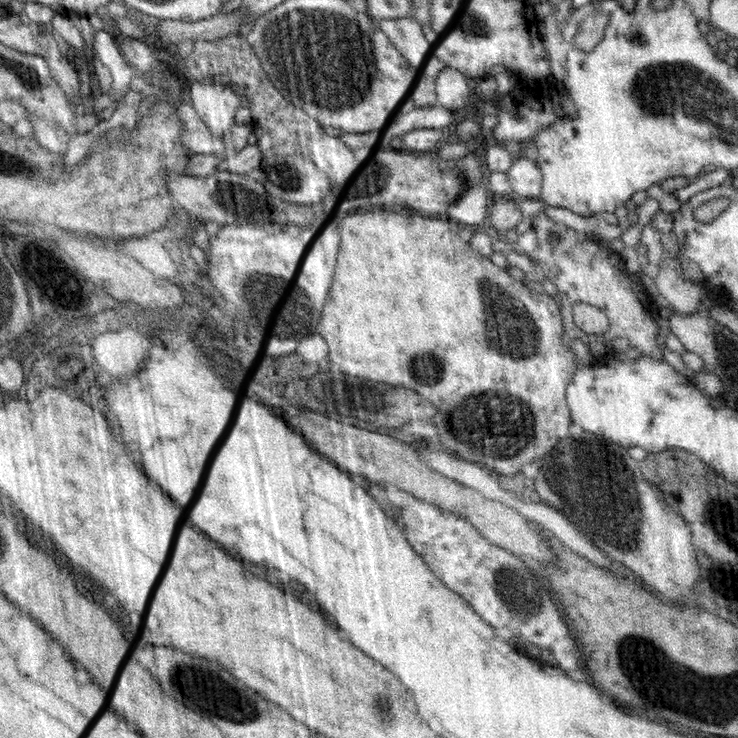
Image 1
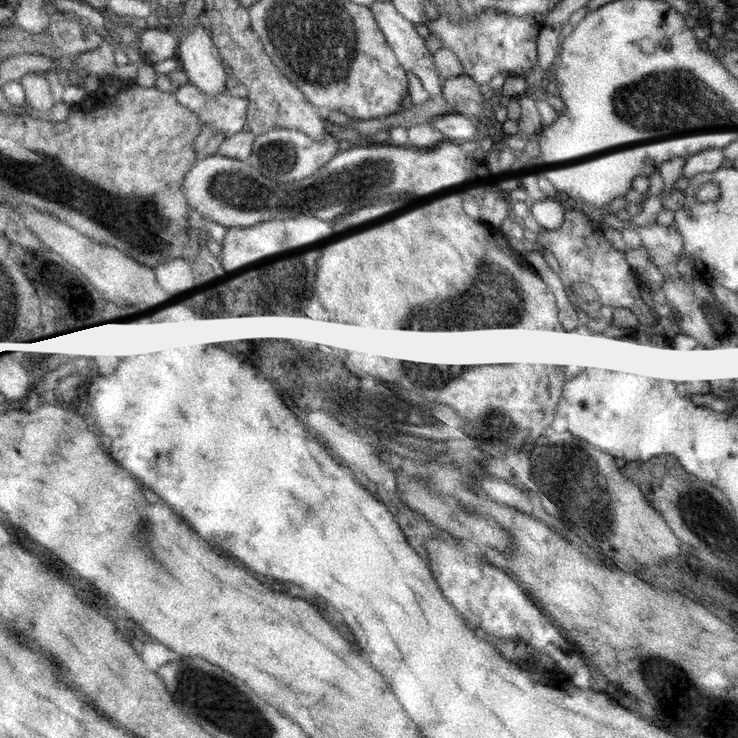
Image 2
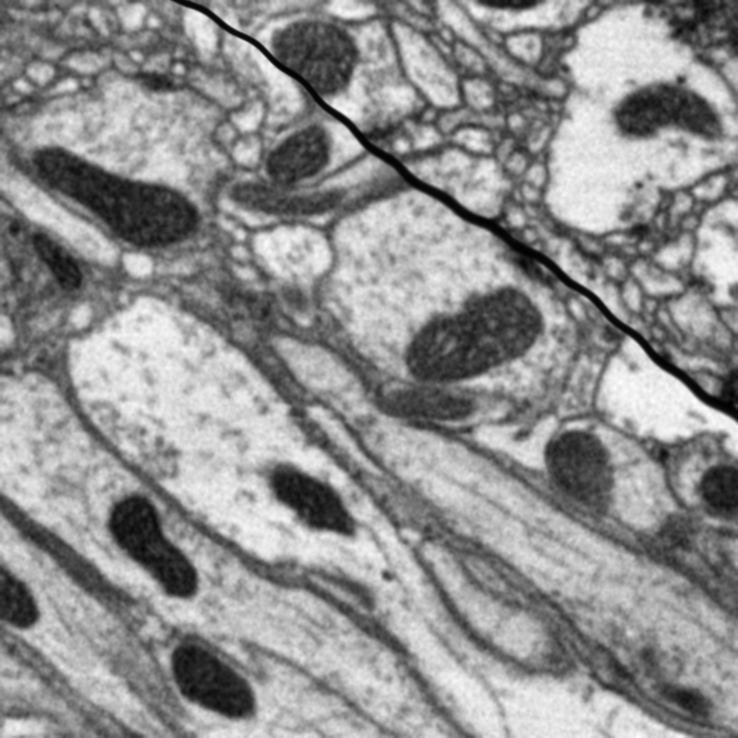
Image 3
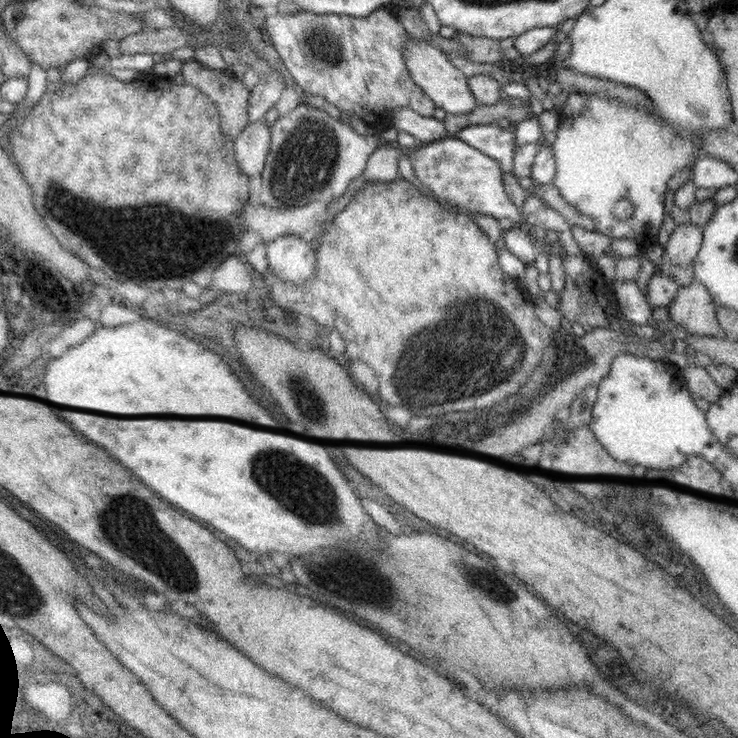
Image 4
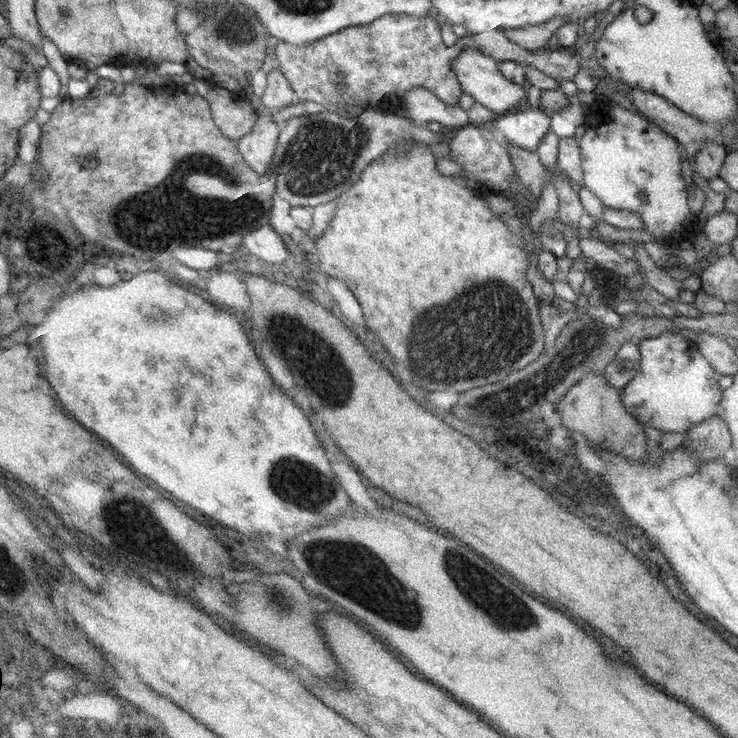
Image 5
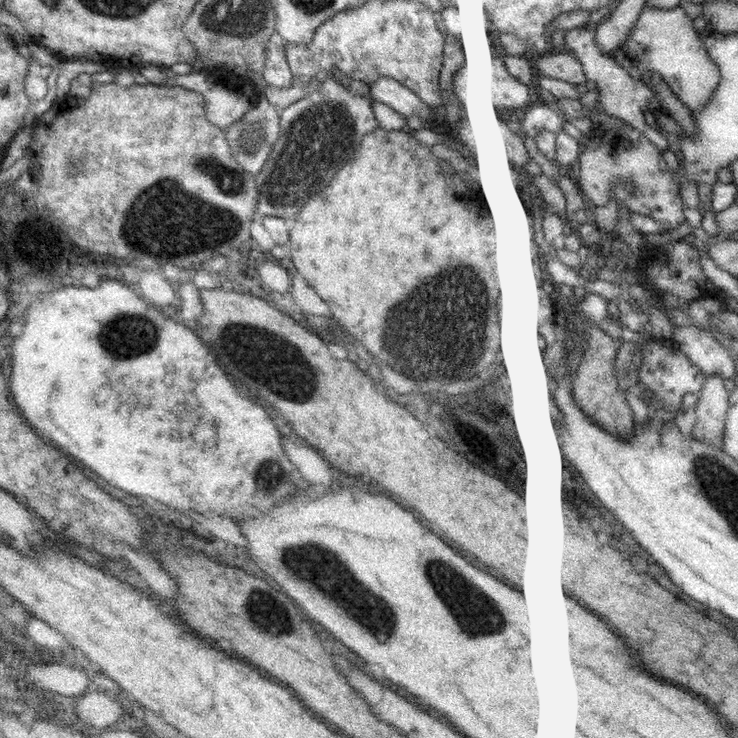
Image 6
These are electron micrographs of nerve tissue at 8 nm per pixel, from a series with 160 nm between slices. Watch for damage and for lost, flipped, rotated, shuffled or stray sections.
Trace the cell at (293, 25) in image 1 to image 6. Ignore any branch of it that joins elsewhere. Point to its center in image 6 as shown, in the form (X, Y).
(398, 39)

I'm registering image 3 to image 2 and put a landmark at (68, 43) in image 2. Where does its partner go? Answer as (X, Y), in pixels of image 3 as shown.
(71, 42)

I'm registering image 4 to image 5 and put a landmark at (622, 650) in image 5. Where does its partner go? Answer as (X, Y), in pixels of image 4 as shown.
(621, 640)

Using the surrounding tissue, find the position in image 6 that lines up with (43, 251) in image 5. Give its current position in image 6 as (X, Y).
(38, 258)

